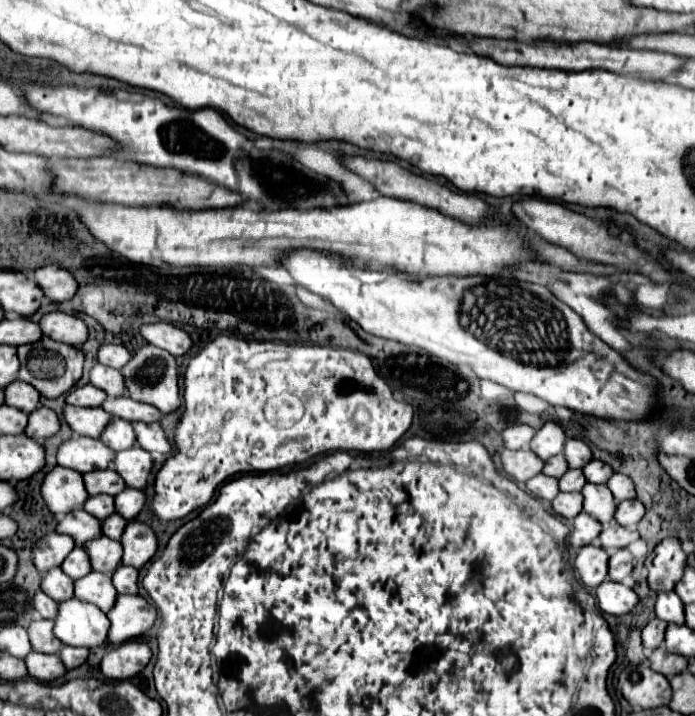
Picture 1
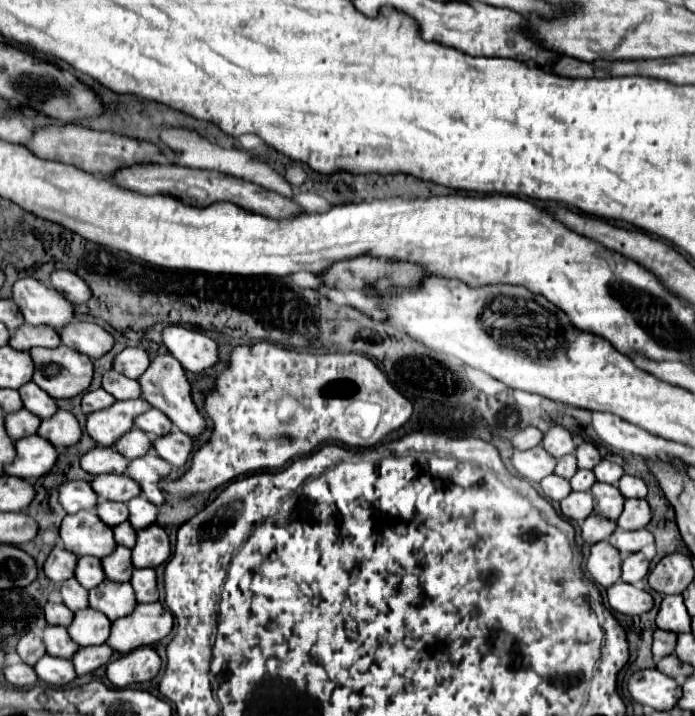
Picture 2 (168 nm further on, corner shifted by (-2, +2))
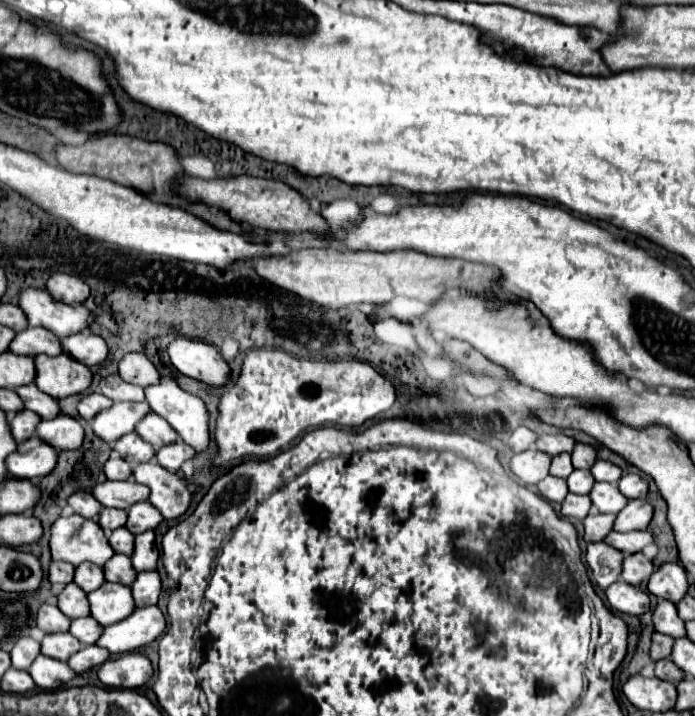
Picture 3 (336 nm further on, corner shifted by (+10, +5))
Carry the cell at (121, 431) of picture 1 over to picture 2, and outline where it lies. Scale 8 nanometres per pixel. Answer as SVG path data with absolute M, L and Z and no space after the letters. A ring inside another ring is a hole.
M132 427L128 433L124 433L124 437L120 437L120 441L116 441L116 445L114 445L114 449L120 455L124 455L126 459L142 457L150 447L152 447L150 437L136 427Z

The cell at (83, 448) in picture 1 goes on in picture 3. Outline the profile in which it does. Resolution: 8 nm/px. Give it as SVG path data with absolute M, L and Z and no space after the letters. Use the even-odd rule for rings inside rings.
M110 458L104 466L104 472L106 472L106 478L108 480L128 480L132 476L132 468L128 462L124 462L122 458Z

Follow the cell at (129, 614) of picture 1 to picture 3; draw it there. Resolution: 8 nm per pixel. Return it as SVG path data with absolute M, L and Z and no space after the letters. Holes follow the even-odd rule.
M158 606L136 608L132 616L106 626L98 644L112 654L126 654L156 640L164 628L166 620Z

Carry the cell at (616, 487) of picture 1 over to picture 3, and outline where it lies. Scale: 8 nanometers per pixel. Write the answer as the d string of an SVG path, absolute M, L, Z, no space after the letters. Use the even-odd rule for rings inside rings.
M624 474L618 482L618 488L626 498L646 498L648 494L648 484L638 474Z

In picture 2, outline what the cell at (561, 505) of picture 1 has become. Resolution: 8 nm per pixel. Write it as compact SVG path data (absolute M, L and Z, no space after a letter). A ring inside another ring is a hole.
M572 491L568 497L564 497L564 501L560 501L560 509L562 509L562 515L564 517L568 517L572 521L582 521L594 509L592 493L588 493L588 491L574 493Z

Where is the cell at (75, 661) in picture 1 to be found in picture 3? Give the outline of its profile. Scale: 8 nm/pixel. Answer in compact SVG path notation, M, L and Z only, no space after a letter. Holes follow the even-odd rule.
M84 646L80 652L76 652L70 660L68 660L68 666L76 672L76 674L82 674L94 666L100 666L104 664L106 660L110 658L110 652L100 648L100 646Z

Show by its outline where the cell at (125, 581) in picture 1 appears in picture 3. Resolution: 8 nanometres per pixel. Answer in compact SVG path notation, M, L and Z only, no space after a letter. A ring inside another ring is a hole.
M140 572L132 584L132 594L136 606L152 606L160 596L160 576L158 572Z

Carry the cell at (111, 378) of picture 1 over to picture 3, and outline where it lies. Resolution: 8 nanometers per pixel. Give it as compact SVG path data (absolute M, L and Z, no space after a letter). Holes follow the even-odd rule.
M118 374L100 380L100 392L114 402L142 402L144 390L140 386L124 382Z

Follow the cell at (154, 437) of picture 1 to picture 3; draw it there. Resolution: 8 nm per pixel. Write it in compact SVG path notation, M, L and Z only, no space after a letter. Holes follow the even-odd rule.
M178 440L178 442L170 444L170 446L164 446L164 448L160 448L160 450L156 452L158 464L160 464L162 468L170 470L170 472L178 472L180 466L182 466L186 460L194 458L194 456L196 456L196 450L194 450L192 446L188 446L188 444L184 444L182 440Z

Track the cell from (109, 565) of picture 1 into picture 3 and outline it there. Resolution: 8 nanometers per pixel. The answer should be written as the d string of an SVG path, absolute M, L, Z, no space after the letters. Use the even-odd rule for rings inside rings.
M114 554L106 566L104 566L104 574L106 574L106 580L108 582L118 582L118 584L126 584L130 586L136 578L136 570L132 566L132 560L124 554Z

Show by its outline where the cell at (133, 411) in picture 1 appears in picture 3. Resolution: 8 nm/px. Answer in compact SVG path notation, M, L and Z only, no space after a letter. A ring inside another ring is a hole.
M150 412L144 420L140 420L140 424L136 426L136 432L150 442L156 450L160 446L166 446L168 442L176 442L178 434L168 426L168 422L164 422L164 418L160 418L156 412Z

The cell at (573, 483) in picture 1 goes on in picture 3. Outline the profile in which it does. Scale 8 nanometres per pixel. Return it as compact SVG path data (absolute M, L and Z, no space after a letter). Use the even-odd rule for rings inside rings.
M574 470L570 476L568 476L568 488L570 492L574 494L590 494L592 486L594 486L594 478L590 474L590 470Z

